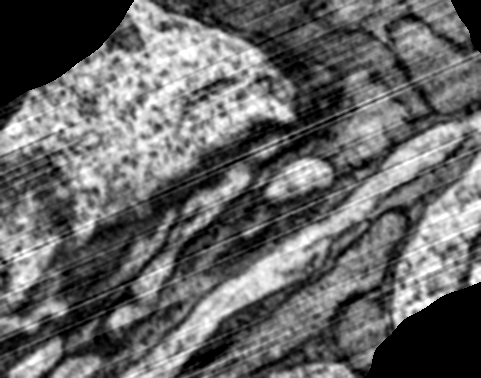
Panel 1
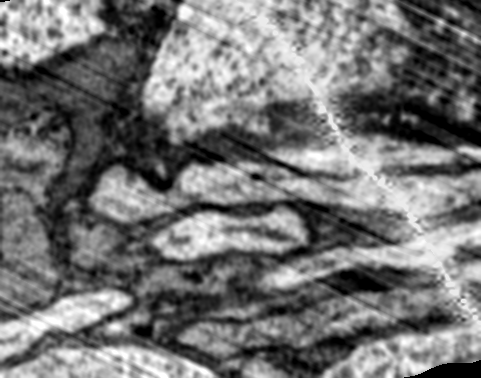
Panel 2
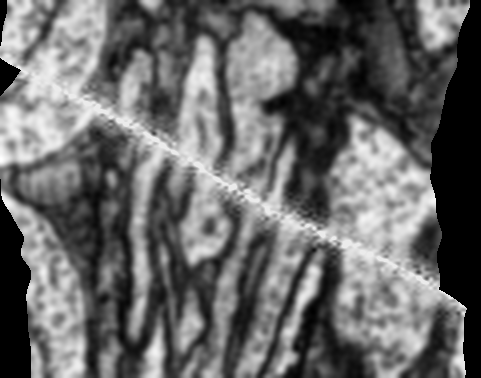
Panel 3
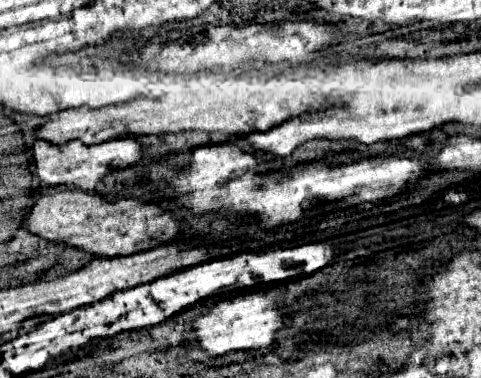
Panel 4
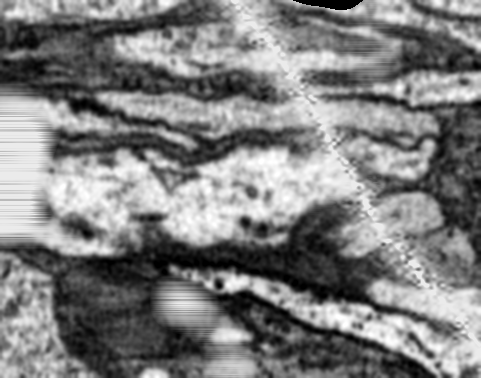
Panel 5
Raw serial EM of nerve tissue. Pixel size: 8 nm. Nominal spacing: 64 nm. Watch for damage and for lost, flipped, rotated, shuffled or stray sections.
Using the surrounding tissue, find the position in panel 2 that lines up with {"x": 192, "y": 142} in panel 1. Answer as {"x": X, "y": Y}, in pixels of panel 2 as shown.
{"x": 244, "y": 128}

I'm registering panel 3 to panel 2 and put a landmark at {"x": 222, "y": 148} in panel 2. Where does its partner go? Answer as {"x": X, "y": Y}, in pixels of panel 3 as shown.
{"x": 282, "y": 170}

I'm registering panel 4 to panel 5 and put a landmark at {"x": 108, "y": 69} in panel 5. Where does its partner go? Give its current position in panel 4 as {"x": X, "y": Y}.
{"x": 388, "y": 65}

